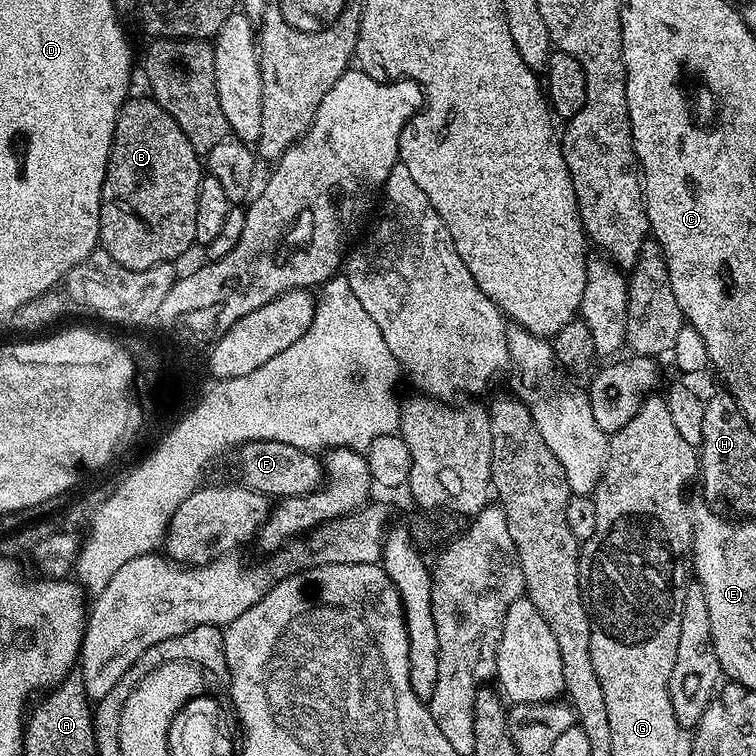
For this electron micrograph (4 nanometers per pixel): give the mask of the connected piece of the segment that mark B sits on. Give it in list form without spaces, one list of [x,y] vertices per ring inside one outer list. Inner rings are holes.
[[[151,98],[125,100],[116,116],[116,129],[102,186],[99,247],[110,254],[114,262],[139,272],[150,266],[179,261],[179,256],[196,244],[194,217],[198,214],[201,175],[201,153],[190,146],[190,138],[182,134],[182,126],[178,126],[178,122],[174,122],[160,104]]]

